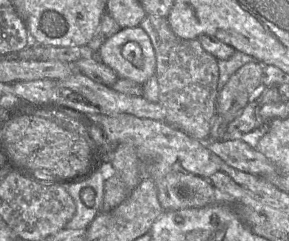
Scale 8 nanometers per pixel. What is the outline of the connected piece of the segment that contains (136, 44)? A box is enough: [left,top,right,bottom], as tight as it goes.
[99,25,156,85]

